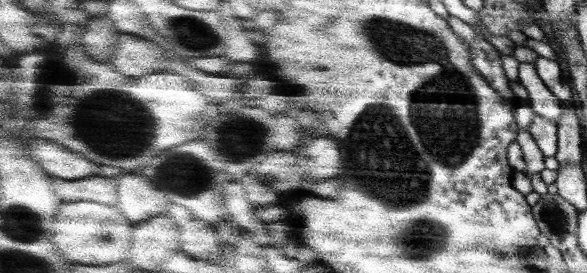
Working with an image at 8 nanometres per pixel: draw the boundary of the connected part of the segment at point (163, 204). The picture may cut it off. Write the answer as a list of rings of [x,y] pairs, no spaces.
[[[120,175],[115,206],[132,222],[146,221],[170,207],[166,191],[143,175]]]

